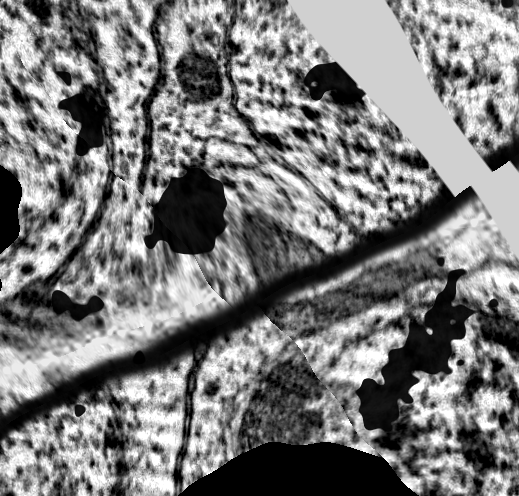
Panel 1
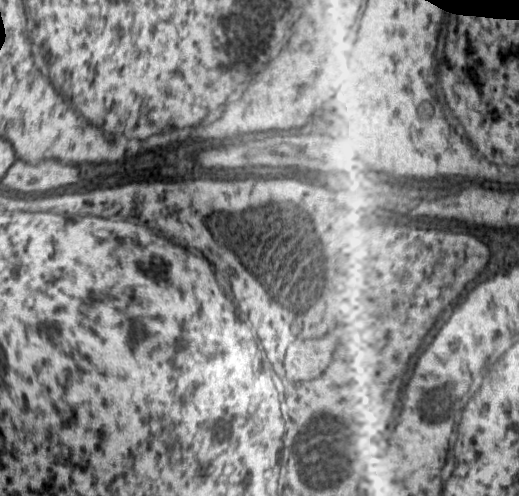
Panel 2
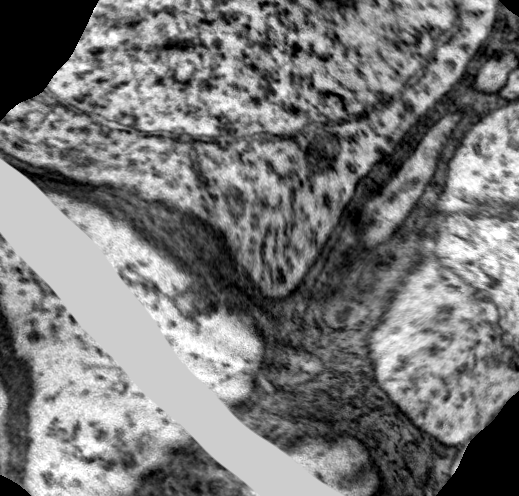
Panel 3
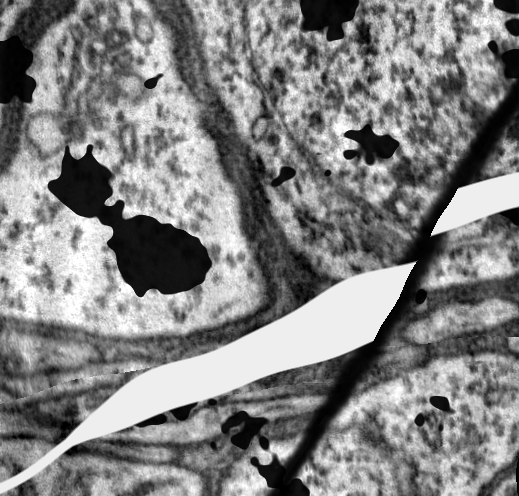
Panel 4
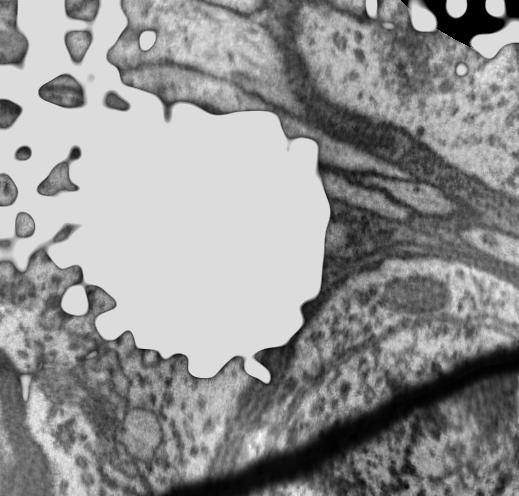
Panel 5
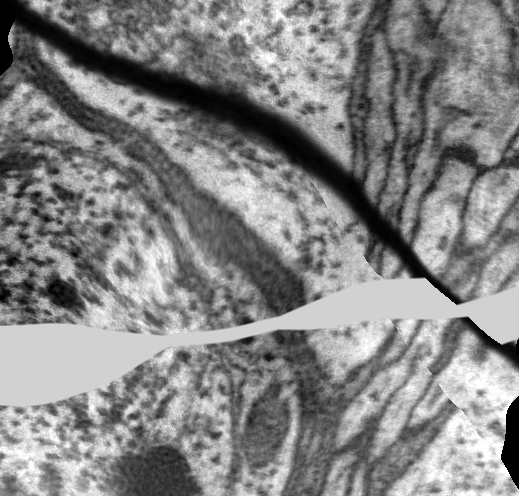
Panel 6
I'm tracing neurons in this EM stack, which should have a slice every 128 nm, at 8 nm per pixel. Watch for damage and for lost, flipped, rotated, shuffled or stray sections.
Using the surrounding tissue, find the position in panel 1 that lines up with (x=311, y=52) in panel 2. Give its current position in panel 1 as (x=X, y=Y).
(x=230, y=383)

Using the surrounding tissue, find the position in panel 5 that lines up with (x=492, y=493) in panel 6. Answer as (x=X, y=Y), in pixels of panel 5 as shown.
(x=502, y=93)

